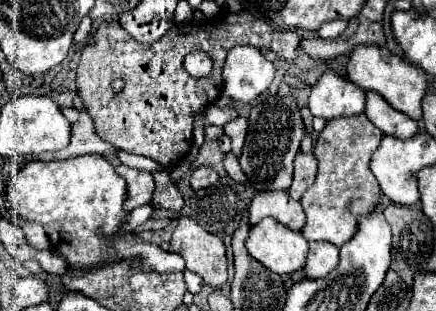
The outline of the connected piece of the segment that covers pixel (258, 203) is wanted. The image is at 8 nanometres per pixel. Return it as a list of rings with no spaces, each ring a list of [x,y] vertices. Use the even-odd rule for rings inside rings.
[[[283,191],[255,195],[249,205],[249,213],[251,213],[251,225],[257,225],[265,217],[273,217],[275,221],[283,223],[293,231],[301,231],[301,227],[305,225],[301,203],[291,199]]]

